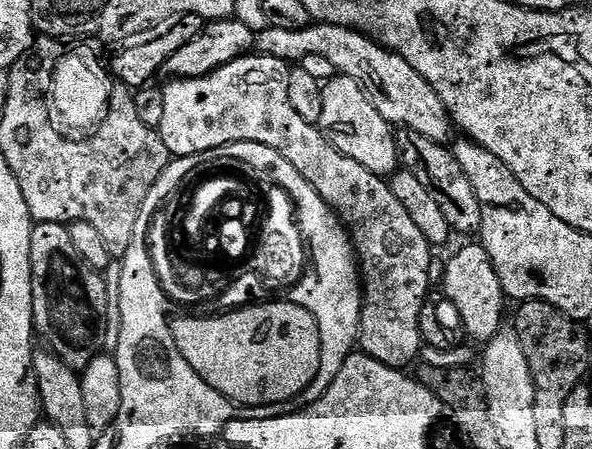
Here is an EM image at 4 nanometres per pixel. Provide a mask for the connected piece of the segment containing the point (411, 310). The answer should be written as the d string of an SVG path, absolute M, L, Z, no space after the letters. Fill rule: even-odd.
M248 54L229 62L229 66L221 66L208 76L196 80L171 80L169 86L162 89L164 114L157 129L159 137L175 158L202 157L214 153L217 146L233 142L261 142L280 152L292 164L293 170L297 170L297 174L301 174L301 178L305 178L309 186L321 194L323 201L334 210L351 235L363 285L363 313L359 319L357 341L362 355L371 356L390 368L410 369L410 364L420 359L425 347L423 335L419 333L419 319L423 303L433 288L429 282L433 246L425 234L421 234L417 222L409 218L409 210L397 202L390 183L384 177L373 174L361 166L361 162L353 162L353 158L341 154L341 150L331 145L316 125L305 122L305 118L293 110L293 102L289 102L290 73L288 61L262 54Z

